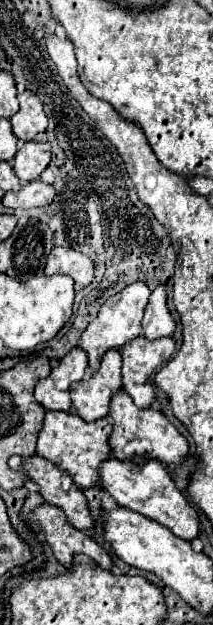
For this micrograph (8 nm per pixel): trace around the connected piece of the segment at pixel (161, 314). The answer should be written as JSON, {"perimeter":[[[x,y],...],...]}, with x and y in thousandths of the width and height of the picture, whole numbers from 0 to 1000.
{"perimeter":[[[728,459],[709,466],[700,485],[681,491],[671,504],[671,536],[690,542],[737,542],[775,536],[812,536],[822,530],[822,510],[803,507],[784,485],[775,485],[775,459]]]}

